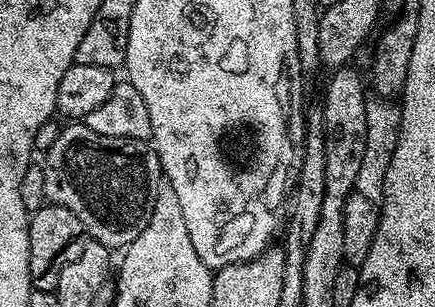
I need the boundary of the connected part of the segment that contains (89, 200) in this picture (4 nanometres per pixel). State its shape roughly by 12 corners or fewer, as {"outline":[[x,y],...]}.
{"outline":[[65,124],[46,199],[92,241],[147,228],[161,159],[148,141]]}

